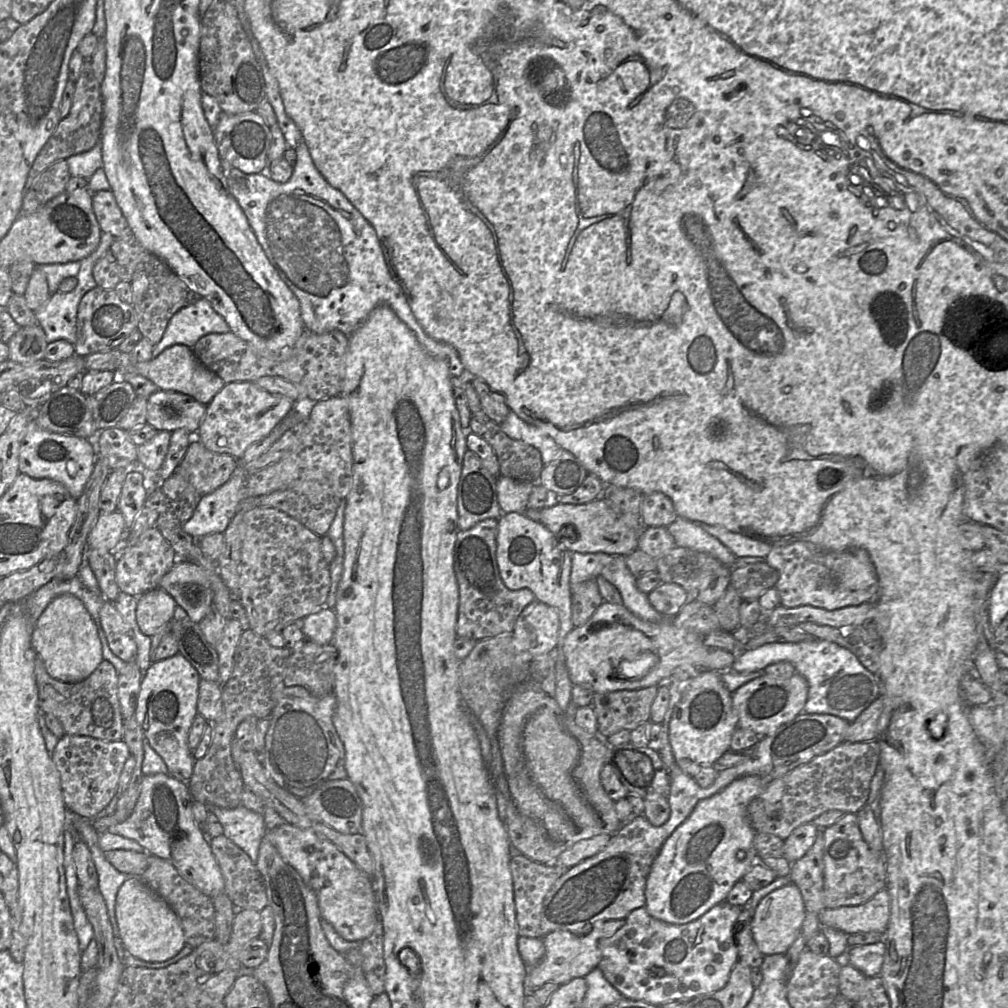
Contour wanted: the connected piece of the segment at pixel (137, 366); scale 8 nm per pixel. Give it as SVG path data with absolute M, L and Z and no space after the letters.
M184 344L166 348L156 358L146 362L135 361L130 353L121 353L118 368L114 371L114 382L124 382L125 374L141 375L152 381L158 389L176 391L193 397L207 405L226 384L216 373L206 368L195 356L192 349Z

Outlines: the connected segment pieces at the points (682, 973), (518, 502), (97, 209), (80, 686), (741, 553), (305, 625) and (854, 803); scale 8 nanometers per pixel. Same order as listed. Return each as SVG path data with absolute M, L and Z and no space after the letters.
M725 901L713 906L694 921L676 925L650 916L645 907L637 908L625 918L625 924L611 937L600 940L602 959L597 967L624 998L653 1005L689 1001L716 992L727 984L733 967L739 961L735 925L741 910L742 907Z
M506 476L497 481L498 502L502 514L525 513L534 483L520 482Z
M111 190L93 193L92 207L102 232L115 238L134 235Z
M40 657L34 659L34 674L38 689L38 707L46 715L55 716L66 734L90 736L106 742L123 739L123 717L118 699L118 673L107 660L102 660L86 679L67 683L51 677Z
M705 523L696 524L699 524L707 533L717 538L737 558L765 558L773 548L773 546L771 546L770 544L752 539L742 534L731 532L721 526L712 526Z
M324 606L304 617L299 623L307 639L324 645L332 642L337 617L334 609Z
M876 740L842 742L825 754L772 780L747 806L748 819L757 834L768 833L786 840L798 826L821 814L840 810L857 813L867 804L871 781L879 767L880 746Z

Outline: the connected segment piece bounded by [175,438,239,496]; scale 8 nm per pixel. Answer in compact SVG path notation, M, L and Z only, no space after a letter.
M194 438L175 472L187 478L196 491L205 496L227 482L238 466L233 456L210 451Z

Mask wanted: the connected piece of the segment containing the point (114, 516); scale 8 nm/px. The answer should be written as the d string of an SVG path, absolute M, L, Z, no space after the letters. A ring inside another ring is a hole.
M119 511L100 513L87 537L86 545L100 551L109 551L117 545L125 532L125 521Z

